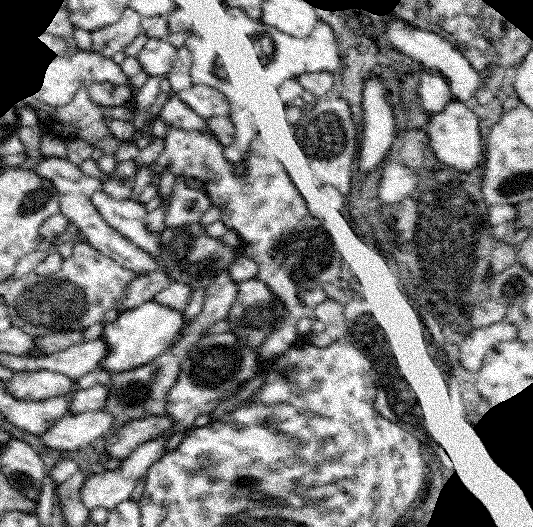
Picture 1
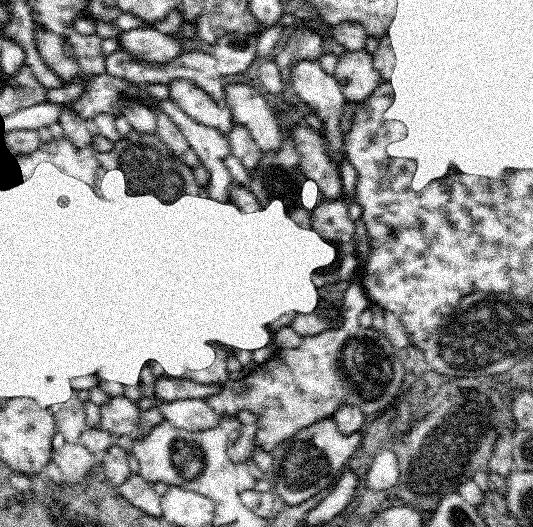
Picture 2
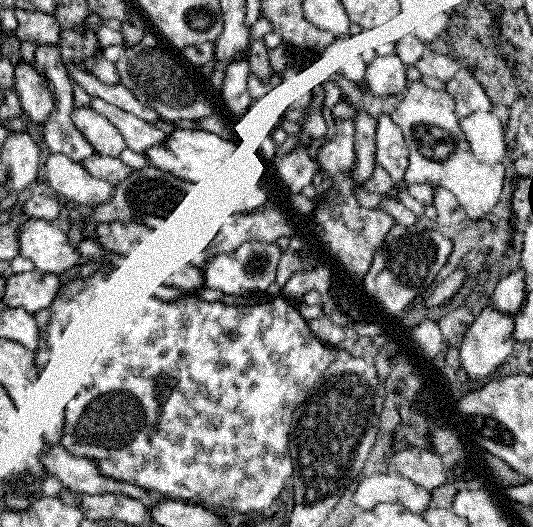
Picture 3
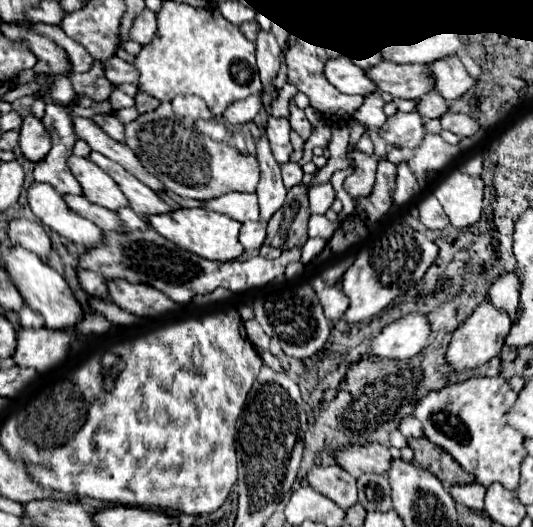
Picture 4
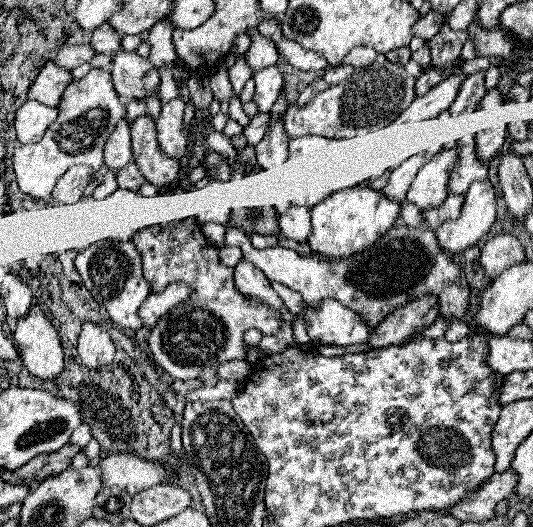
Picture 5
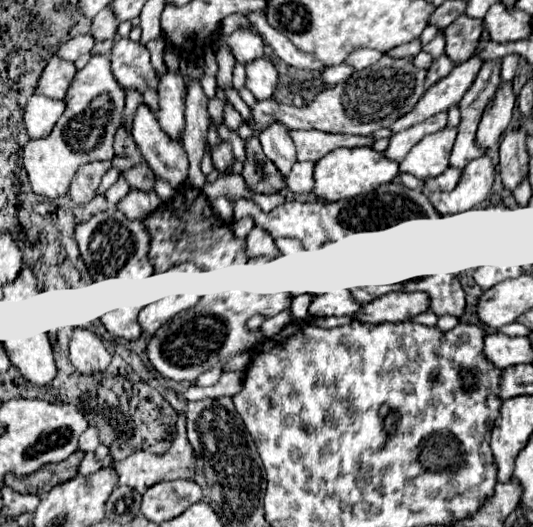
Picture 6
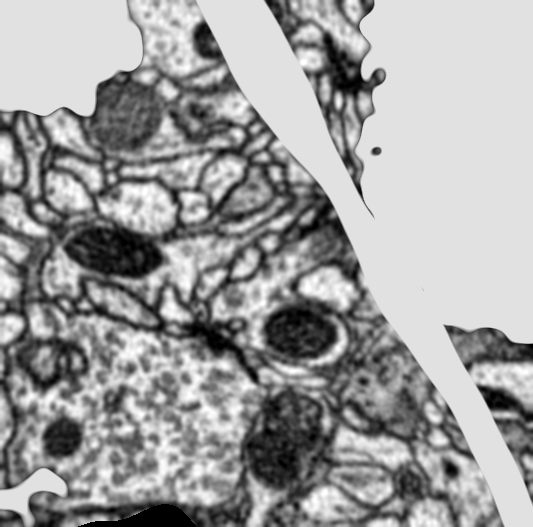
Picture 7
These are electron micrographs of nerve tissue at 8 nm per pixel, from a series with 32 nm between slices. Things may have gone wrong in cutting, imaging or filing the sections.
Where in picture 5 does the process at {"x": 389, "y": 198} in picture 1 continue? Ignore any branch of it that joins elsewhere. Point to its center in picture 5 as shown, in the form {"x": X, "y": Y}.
{"x": 94, "y": 348}

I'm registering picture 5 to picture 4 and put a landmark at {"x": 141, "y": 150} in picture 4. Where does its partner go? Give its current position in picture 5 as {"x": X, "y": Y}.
{"x": 396, "y": 104}

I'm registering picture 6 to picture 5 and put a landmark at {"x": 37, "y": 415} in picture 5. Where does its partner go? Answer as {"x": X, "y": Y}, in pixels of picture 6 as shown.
{"x": 38, "y": 426}

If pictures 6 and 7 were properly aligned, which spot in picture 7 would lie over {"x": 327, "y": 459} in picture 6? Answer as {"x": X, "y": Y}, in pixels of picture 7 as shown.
{"x": 170, "y": 425}

